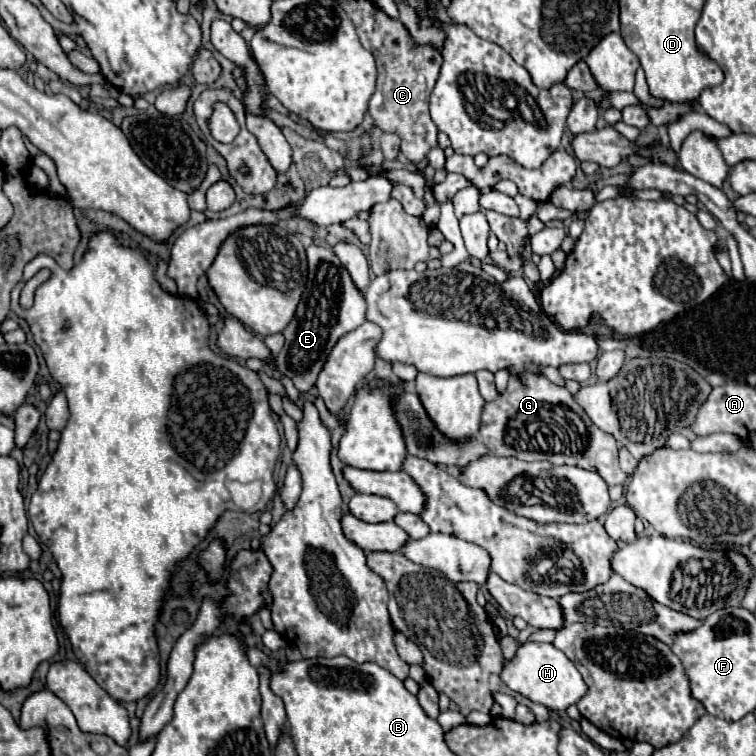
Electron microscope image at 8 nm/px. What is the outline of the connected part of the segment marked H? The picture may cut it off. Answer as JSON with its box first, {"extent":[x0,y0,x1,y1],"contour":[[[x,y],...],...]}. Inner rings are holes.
{"extent":[500,643,588,711],"contour":[[[522,643],[516,655],[504,663],[500,677],[512,691],[548,707],[550,711],[566,711],[566,707],[578,703],[588,689],[574,663],[552,643]]]}

